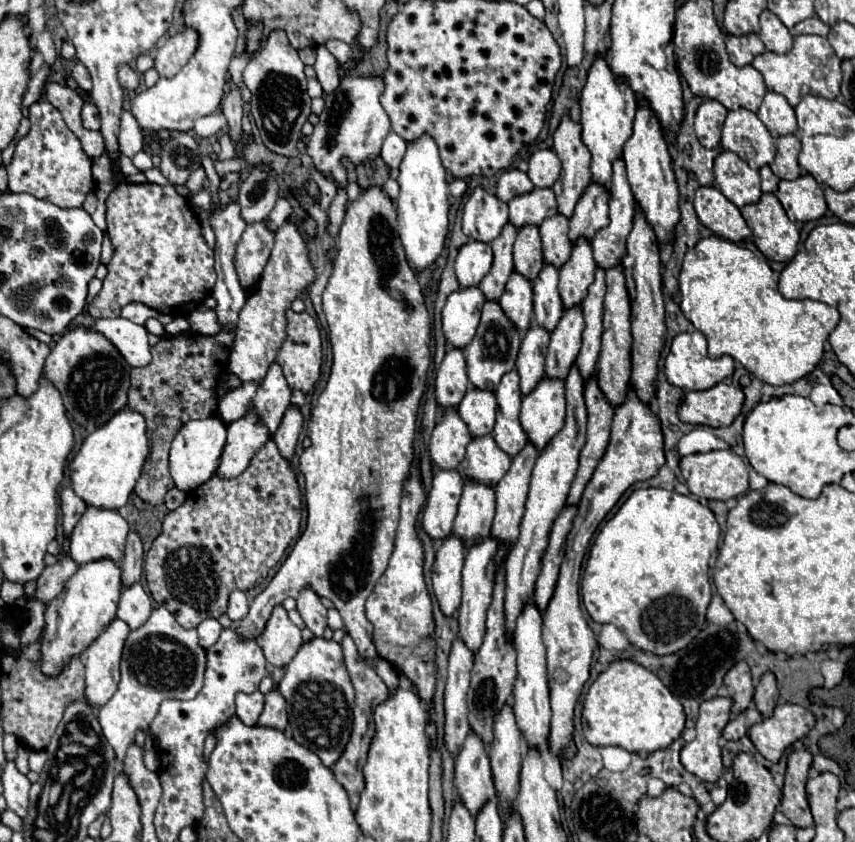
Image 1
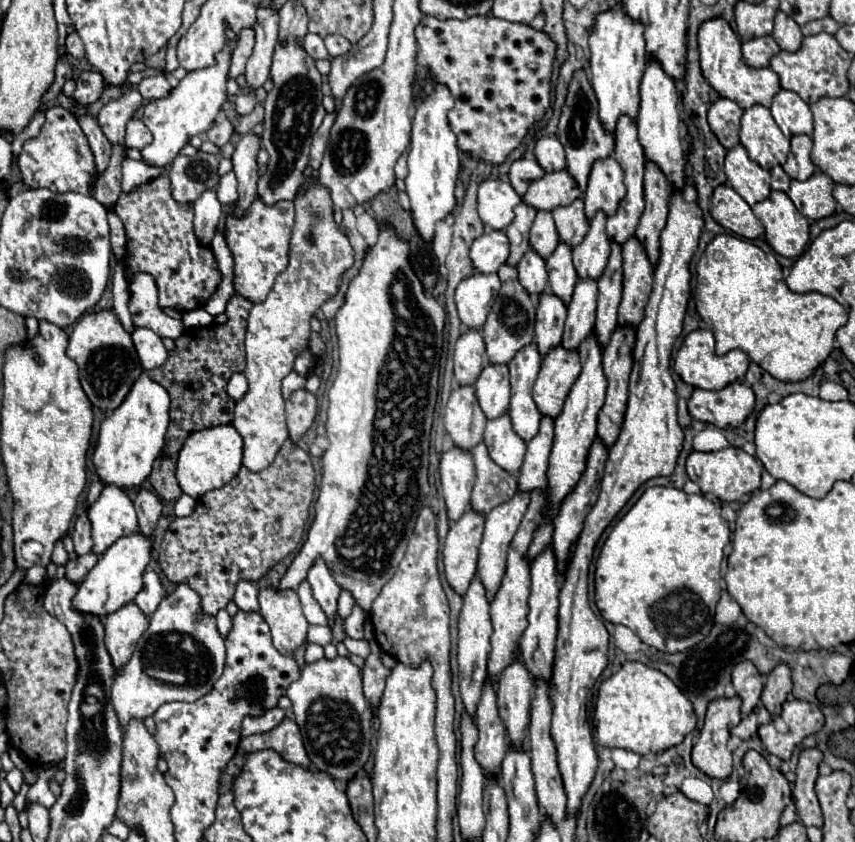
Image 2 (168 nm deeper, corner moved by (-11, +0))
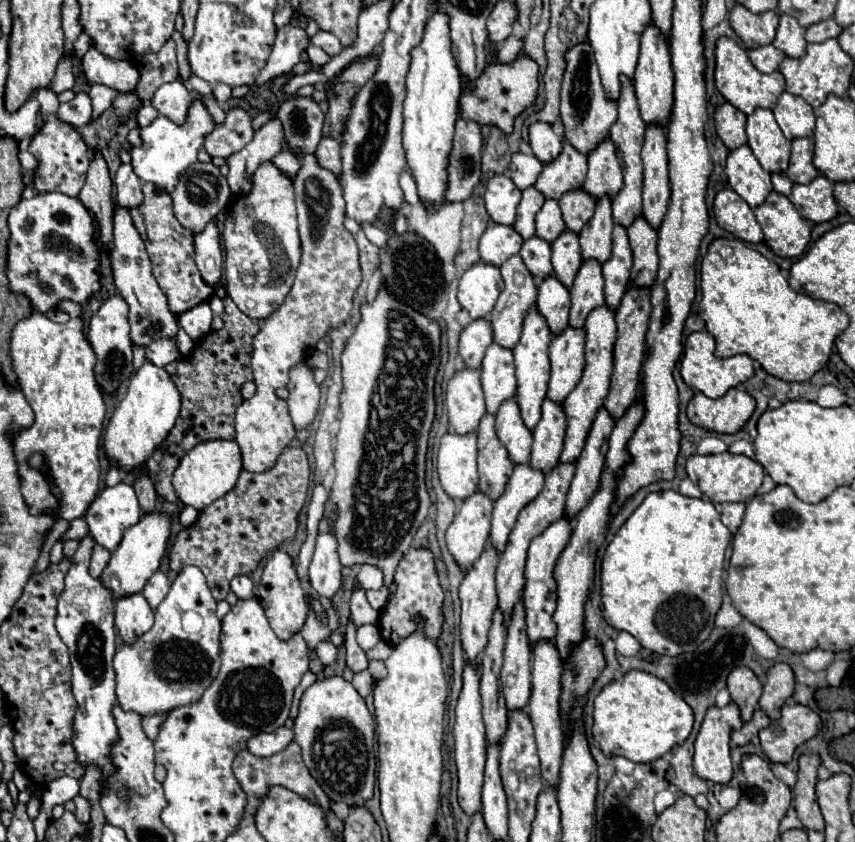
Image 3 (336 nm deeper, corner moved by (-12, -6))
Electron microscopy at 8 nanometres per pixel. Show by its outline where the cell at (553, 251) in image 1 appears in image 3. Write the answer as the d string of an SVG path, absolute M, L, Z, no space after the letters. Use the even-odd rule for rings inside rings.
M576 188L574 192L566 192L560 198L560 208L562 208L566 228L572 232L580 232L582 226L594 214L594 206L596 206L596 198L590 196L584 188Z

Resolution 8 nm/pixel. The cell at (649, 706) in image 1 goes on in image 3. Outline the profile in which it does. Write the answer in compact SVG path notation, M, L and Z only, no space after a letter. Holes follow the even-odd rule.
M630 670L622 680L614 680L602 688L594 700L594 742L606 756L622 756L632 762L652 762L674 746L682 744L694 722L692 708L664 680Z

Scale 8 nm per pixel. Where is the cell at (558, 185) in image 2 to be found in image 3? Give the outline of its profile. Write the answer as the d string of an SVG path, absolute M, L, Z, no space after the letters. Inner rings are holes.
M564 140L560 156L554 158L550 164L544 164L544 170L540 172L534 186L546 198L560 198L564 192L582 186L586 170L586 156Z

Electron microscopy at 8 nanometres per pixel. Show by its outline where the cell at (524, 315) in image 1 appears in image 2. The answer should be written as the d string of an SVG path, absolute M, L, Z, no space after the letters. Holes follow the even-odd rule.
M529 250L517 264L517 278L521 286L525 286L525 292L529 292L531 296L539 296L547 290L545 260L539 258L533 250Z

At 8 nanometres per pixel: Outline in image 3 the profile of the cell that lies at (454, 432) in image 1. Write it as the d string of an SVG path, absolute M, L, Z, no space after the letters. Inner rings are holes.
M474 368L458 370L446 386L446 410L450 428L456 434L474 432L486 414L480 372Z

